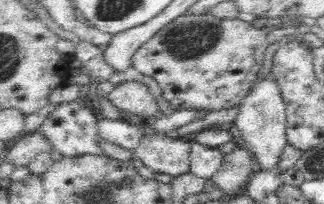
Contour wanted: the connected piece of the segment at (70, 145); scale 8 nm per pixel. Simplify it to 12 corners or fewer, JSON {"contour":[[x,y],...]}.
{"contour":[[79,97],[38,127],[63,156],[105,155],[97,116]]}

